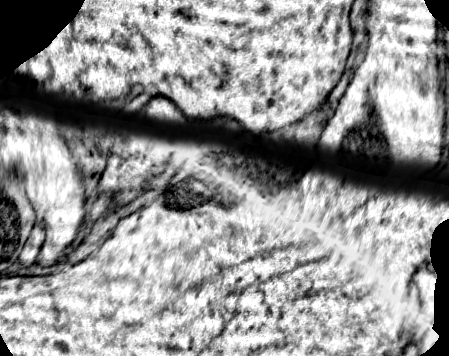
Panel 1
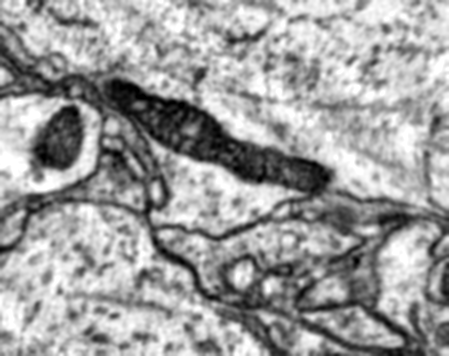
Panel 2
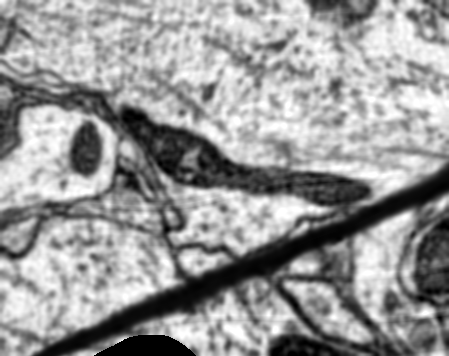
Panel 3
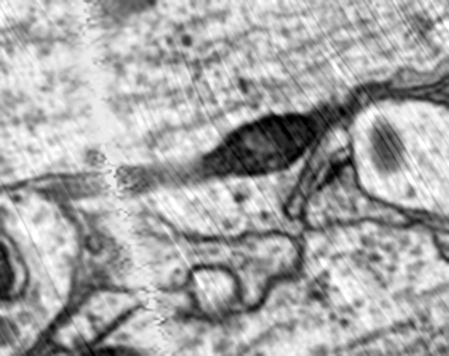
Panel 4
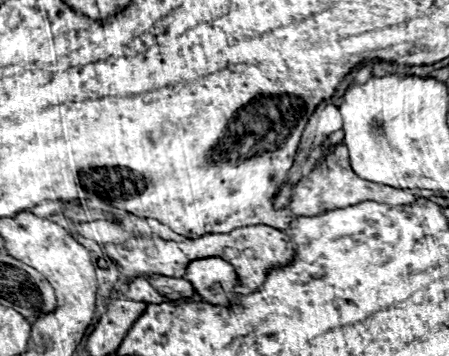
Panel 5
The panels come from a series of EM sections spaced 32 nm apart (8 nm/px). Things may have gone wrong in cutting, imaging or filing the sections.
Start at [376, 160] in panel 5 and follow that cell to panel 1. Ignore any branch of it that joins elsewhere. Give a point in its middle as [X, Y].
[387, 136]

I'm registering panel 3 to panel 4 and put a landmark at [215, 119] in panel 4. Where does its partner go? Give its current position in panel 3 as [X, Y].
[226, 133]

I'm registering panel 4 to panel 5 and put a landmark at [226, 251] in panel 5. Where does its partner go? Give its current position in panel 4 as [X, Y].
[234, 259]

